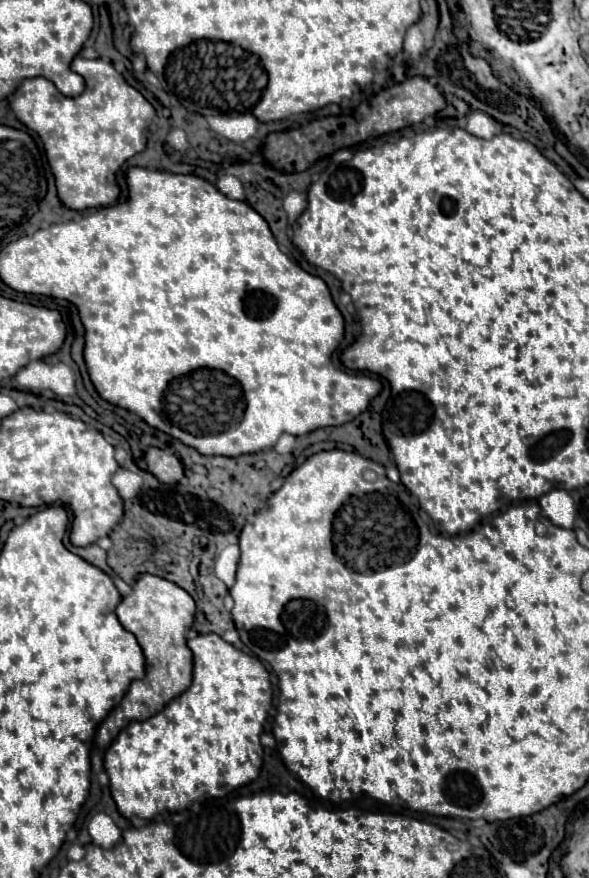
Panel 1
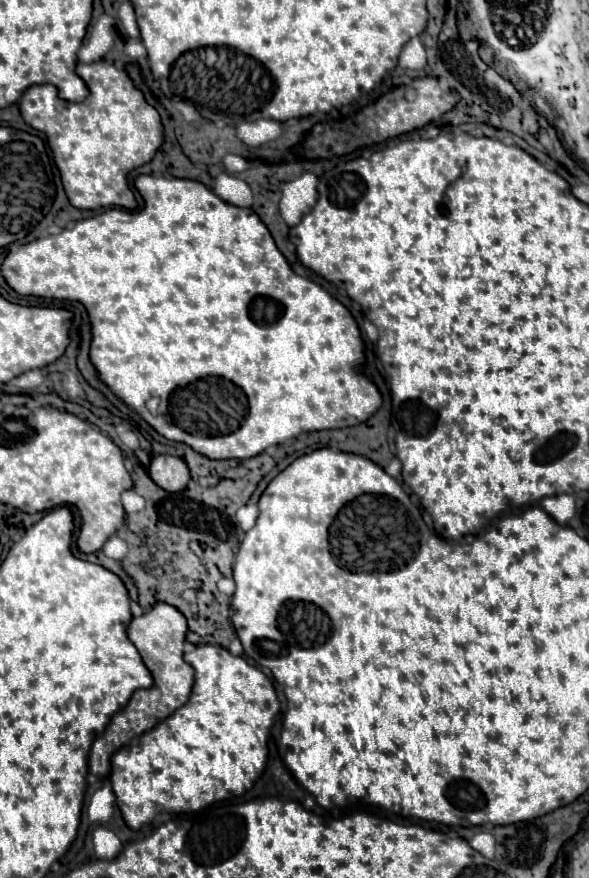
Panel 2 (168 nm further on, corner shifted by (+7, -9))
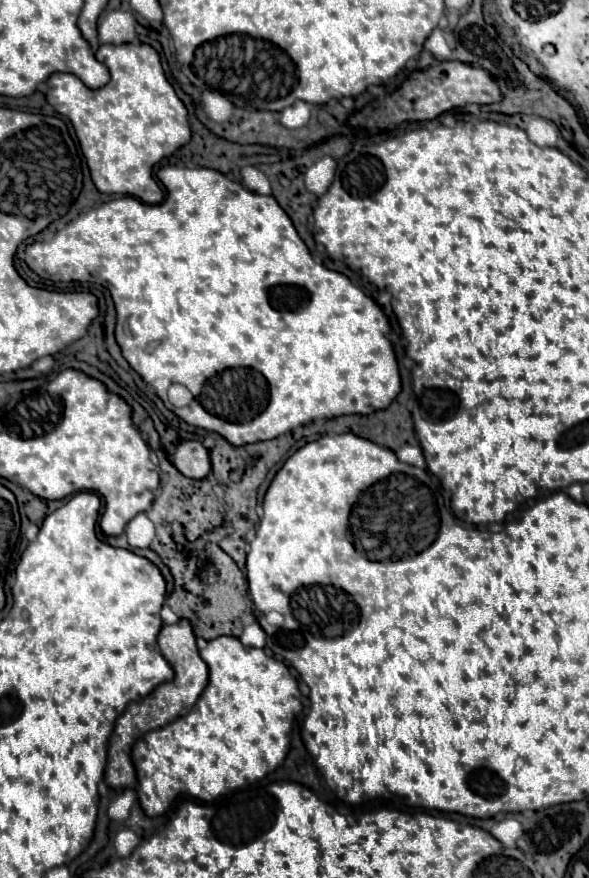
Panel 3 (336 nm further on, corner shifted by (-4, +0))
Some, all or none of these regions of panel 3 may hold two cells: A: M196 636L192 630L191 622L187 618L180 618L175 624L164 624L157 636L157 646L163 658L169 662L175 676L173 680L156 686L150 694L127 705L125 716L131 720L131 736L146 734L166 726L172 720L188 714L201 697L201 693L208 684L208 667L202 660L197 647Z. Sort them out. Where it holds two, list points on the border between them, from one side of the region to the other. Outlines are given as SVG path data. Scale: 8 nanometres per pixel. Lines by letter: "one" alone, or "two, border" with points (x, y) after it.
A: one

